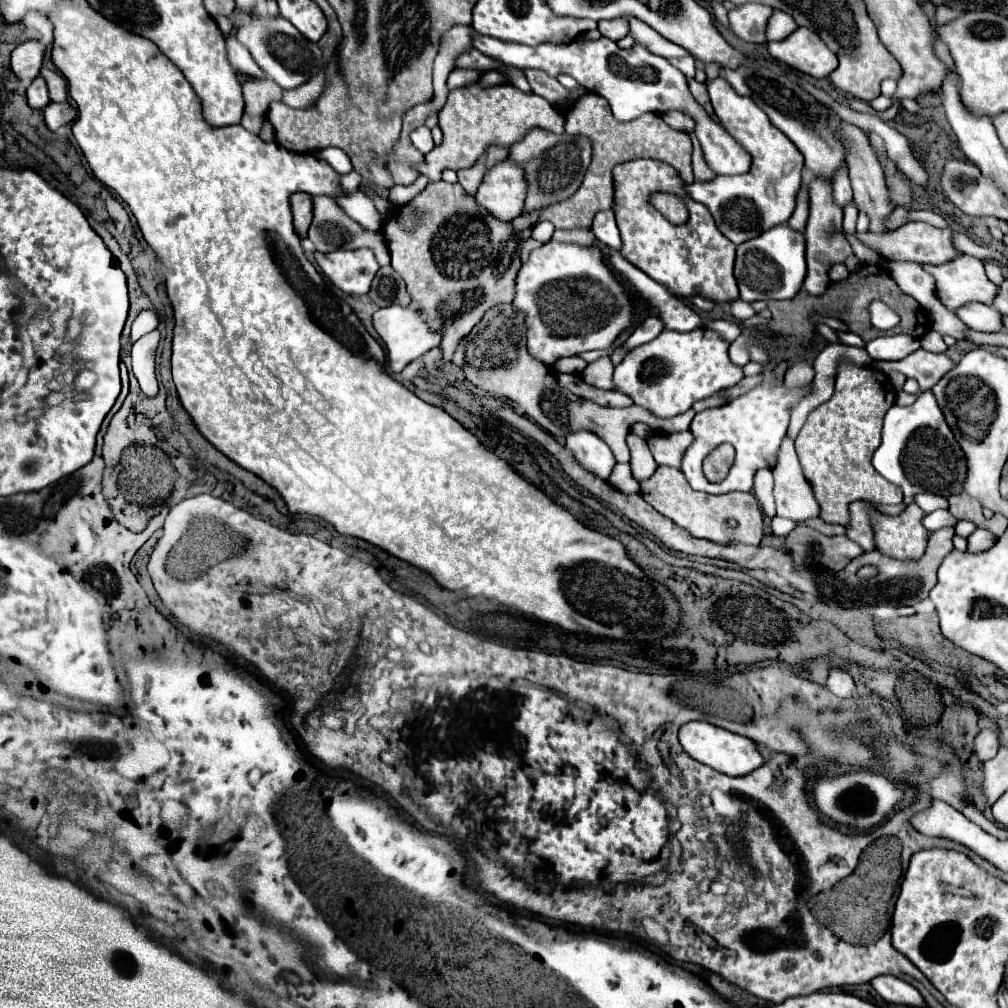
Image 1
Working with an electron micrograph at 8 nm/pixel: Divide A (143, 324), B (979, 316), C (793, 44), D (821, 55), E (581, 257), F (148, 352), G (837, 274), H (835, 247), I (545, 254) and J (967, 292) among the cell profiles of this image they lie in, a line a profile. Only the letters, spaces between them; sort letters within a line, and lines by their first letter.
A
B
C D
E I
F
G
H
J

